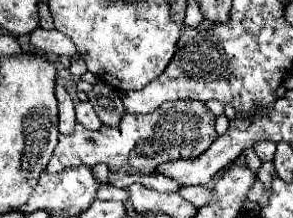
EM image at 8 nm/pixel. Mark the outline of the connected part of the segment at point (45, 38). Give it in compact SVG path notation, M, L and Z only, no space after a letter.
M39 27L39 29L31 31L29 37L31 37L31 45L33 45L37 51L41 51L43 55L59 55L59 57L61 57L61 55L67 55L67 57L77 57L73 41L71 41L67 35L59 33L57 29L45 31L45 29Z

